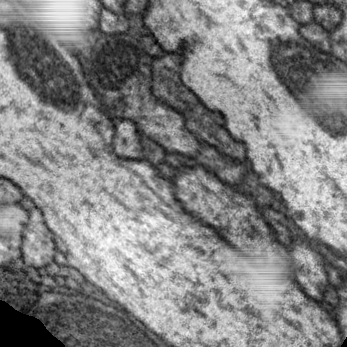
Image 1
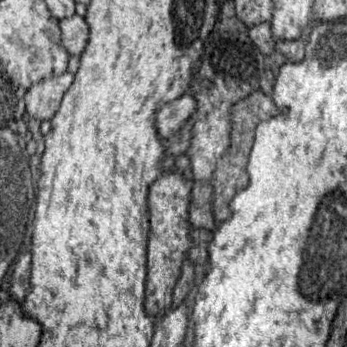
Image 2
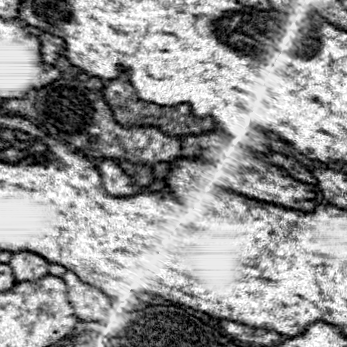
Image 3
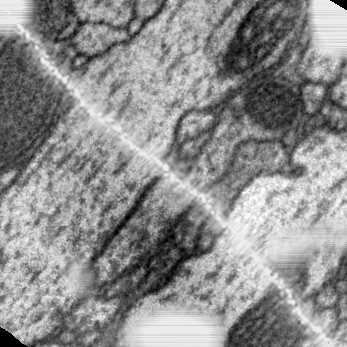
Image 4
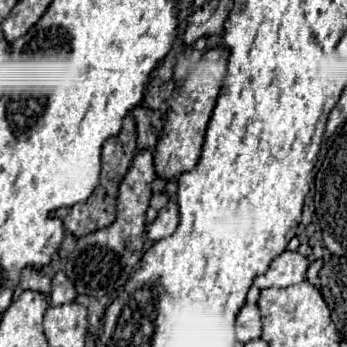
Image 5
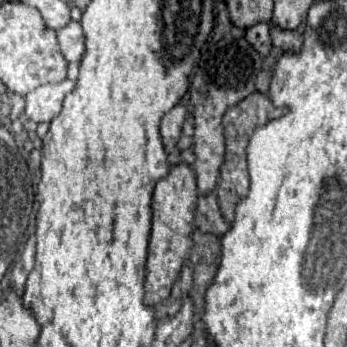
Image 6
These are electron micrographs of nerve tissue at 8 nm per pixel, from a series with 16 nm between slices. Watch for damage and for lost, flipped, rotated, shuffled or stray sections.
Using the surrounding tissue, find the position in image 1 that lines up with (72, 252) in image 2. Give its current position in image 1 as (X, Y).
(189, 309)

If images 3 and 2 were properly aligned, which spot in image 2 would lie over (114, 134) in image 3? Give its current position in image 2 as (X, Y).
(220, 102)

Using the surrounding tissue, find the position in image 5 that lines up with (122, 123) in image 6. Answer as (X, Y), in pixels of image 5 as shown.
(214, 233)

